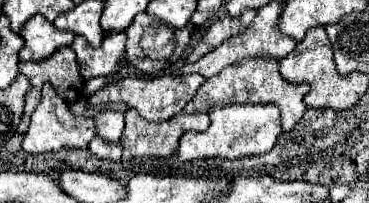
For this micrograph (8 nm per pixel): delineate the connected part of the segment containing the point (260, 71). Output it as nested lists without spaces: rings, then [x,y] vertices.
[[[253,58],[253,60],[241,60],[233,66],[223,68],[215,78],[205,80],[195,98],[183,108],[185,114],[197,114],[197,112],[211,112],[215,106],[229,106],[229,104],[277,104],[281,108],[281,126],[283,132],[289,132],[305,114],[307,106],[303,102],[303,96],[309,92],[307,84],[291,84],[279,74],[277,62]]]

